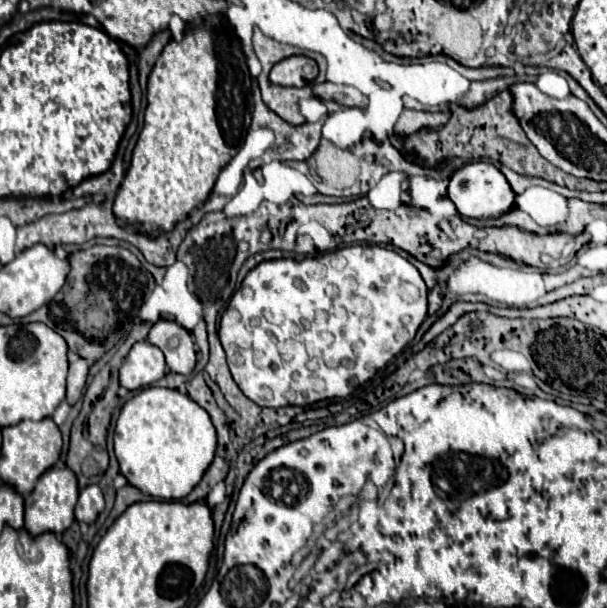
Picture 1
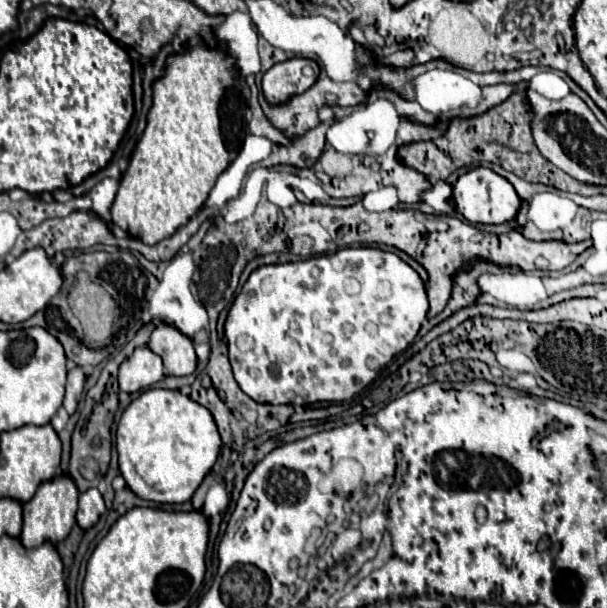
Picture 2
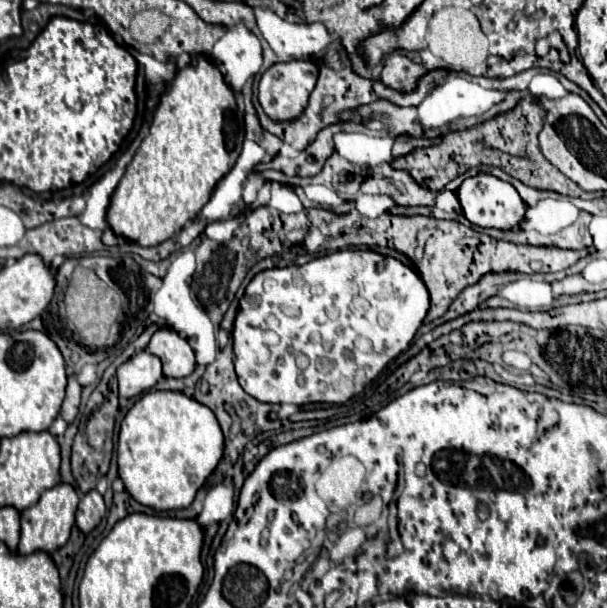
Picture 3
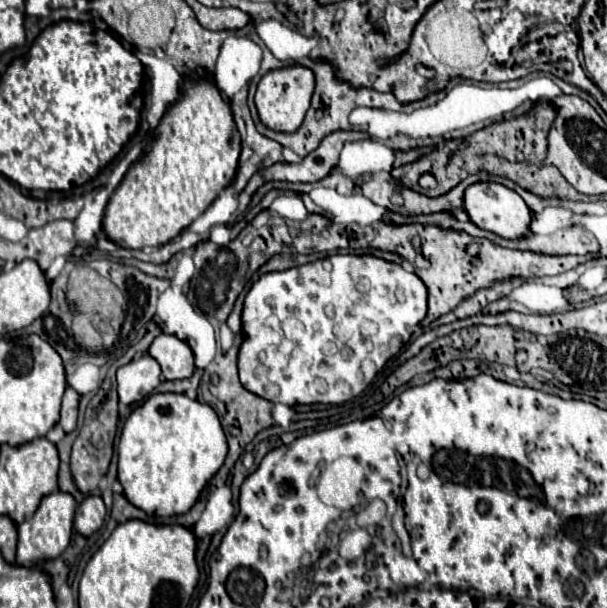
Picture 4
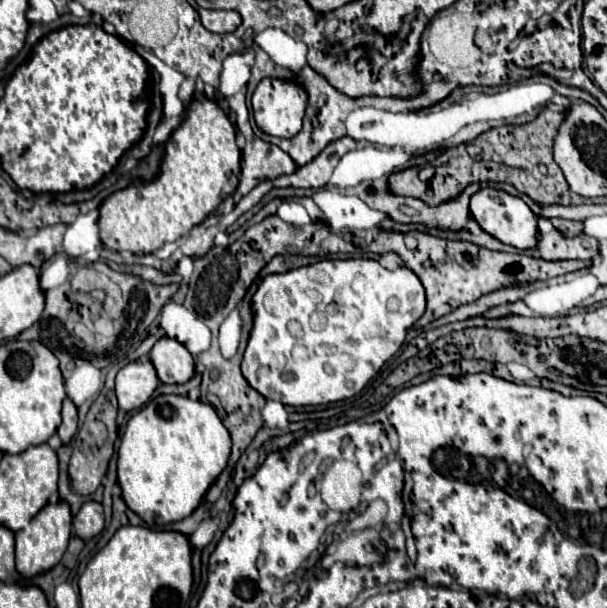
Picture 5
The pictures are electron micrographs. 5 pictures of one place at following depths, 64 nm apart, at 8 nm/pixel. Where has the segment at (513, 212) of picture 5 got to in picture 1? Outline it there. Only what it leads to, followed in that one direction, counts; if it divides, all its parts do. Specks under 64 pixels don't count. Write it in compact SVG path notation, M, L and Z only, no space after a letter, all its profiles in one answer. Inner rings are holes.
M478 160L478 162L466 162L452 172L448 180L448 198L454 202L456 210L466 218L496 218L512 208L514 190L494 164Z

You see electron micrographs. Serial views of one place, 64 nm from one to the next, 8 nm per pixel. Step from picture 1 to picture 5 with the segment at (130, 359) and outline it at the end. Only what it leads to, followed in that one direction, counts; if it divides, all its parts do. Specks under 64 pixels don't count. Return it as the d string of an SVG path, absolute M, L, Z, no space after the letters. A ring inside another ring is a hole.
M136 360L126 364L116 374L116 396L118 406L128 412L134 408L144 406L152 392L158 386L158 374L150 360Z

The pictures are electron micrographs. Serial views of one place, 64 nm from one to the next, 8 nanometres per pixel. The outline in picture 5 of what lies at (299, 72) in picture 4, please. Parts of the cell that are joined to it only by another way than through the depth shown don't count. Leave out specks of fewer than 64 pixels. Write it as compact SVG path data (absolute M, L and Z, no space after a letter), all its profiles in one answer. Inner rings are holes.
M264 78L260 80L254 96L252 96L252 108L254 108L254 120L260 130L272 136L290 138L300 132L302 118L306 112L306 88L298 84L296 78Z

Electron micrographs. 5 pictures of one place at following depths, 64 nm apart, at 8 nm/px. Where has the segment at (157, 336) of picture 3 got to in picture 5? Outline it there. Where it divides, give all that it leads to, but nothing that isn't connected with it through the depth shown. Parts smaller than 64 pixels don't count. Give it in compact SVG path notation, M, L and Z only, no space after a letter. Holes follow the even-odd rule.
M160 338L150 350L150 360L164 384L182 384L194 376L192 354L174 338Z

